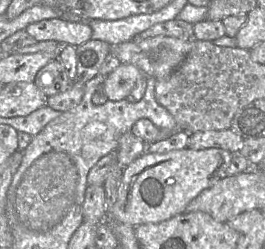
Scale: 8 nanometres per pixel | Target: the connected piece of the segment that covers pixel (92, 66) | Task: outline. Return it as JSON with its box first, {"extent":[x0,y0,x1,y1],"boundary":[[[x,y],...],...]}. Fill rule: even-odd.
{"extent":[73,39,111,85],"boundary":[[[94,39],[76,46],[77,70],[73,82],[85,85],[99,74],[105,58],[110,54],[111,47],[108,42]]]}

